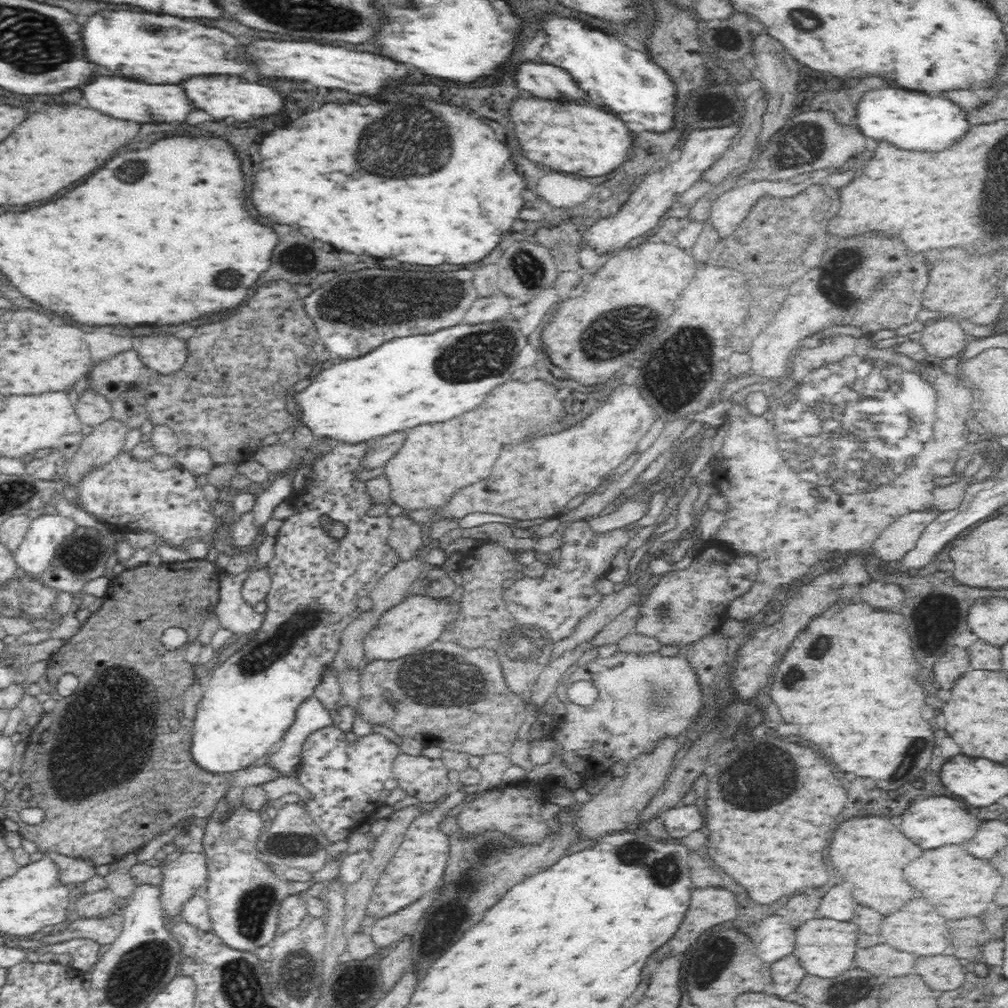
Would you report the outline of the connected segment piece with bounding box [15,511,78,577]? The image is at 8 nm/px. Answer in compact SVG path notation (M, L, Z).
M34 513L25 539L15 550L17 566L28 575L40 576L52 564L58 546L72 539L77 527L72 520L58 513Z

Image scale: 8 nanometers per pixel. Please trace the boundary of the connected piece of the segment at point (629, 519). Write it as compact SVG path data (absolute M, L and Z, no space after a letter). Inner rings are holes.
M631 501L618 507L614 512L602 513L600 516L589 518L589 524L597 531L604 532L620 527L626 527L638 522L648 512L648 502Z

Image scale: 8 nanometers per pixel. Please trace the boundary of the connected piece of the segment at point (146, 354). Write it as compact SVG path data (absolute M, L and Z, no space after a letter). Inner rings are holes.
M140 336L134 338L133 349L151 373L164 376L184 369L190 356L188 340L174 336Z

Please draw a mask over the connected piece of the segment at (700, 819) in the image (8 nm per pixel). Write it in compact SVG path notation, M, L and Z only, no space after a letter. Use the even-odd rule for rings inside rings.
M675 805L665 810L664 815L664 824L673 840L704 826L704 816L698 805Z

